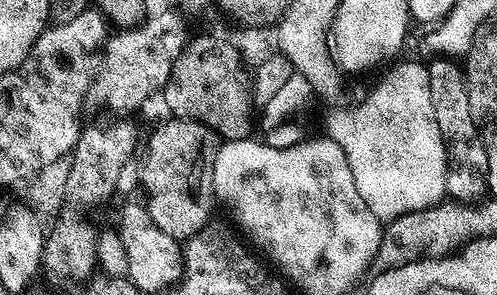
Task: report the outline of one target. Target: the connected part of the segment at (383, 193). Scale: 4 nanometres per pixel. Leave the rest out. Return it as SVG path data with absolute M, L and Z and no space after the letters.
M397 63L351 111L334 111L326 119L325 134L344 149L356 190L379 221L423 211L447 198L446 143L436 125L426 63Z

